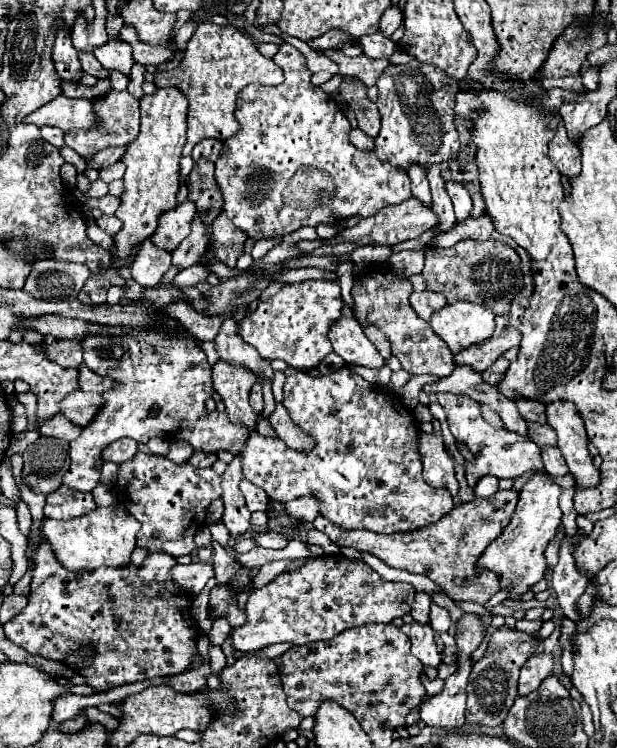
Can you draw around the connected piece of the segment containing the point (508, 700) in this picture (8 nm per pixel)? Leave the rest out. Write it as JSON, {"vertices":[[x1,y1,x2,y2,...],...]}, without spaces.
{"vertices":[[507,626,493,632,487,650,493,650,493,646,501,646,501,650,497,650,497,654,485,652,485,656,473,664,467,684,467,710,465,710,465,718,469,724,477,724,477,726,503,724,509,708,513,706,513,700,517,698,519,670,529,660,529,656,533,656,537,644,539,640,535,636,529,636,519,630,509,630]]}

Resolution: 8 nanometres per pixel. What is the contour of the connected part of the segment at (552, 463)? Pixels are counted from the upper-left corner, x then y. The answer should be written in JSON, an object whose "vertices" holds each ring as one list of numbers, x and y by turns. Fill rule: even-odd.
{"vertices":[[551,446,549,450,541,450,541,456,543,456,543,462,545,462,547,474,553,474,553,476,569,474,567,462,565,462,565,458,561,456,561,452,555,446]]}

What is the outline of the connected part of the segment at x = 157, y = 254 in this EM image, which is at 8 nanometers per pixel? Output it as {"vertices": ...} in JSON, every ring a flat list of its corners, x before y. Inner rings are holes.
{"vertices":[[147,238,141,244,139,254,131,266,133,280,145,288,157,286,163,274,169,270,169,266,171,266,171,254,153,246,151,239]]}

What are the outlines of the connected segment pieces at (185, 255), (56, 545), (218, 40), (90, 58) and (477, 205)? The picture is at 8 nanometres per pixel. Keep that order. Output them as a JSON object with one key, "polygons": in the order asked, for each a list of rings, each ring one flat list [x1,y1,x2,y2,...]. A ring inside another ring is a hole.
{"polygons":[[[195,216,191,234,185,238,185,242,181,242,181,246,177,250,173,250,173,266,179,270,185,270,185,268,197,264,201,260,201,256,205,254,205,250,207,250,205,226,201,226,199,218]],[[113,504,107,508,97,508,91,514,73,520,43,520,43,534,49,540,57,560,67,570,87,570,93,572,101,566,121,568,131,562,131,552,135,550,135,536,141,524,125,510,121,504]],[[201,22,187,44,185,58,173,70,157,70,155,86,157,88,179,88,189,100,187,116,187,144,183,156,191,156,191,150,197,142,205,138,225,140,231,134,237,134,235,120,235,100,241,88,251,82,261,82,267,86,277,86,283,82,281,68,275,66,271,58,265,58,253,44,251,36,237,30,235,26,217,26,211,22]],[[79,54,79,60,81,60,81,66,83,66,83,70,87,74,91,74,91,76,95,76,99,80,109,78,109,72,97,62,97,58,93,54]],[[457,116,455,118,455,128,459,132,461,138,461,154,449,162,441,164,441,174,445,180,455,180,465,184,465,188,469,190,471,198,473,198,473,210,471,210,471,218,483,216,485,212,485,200,481,198,481,188,479,188,479,178,477,178,477,164,475,164,475,144,471,140,471,122]]]}

